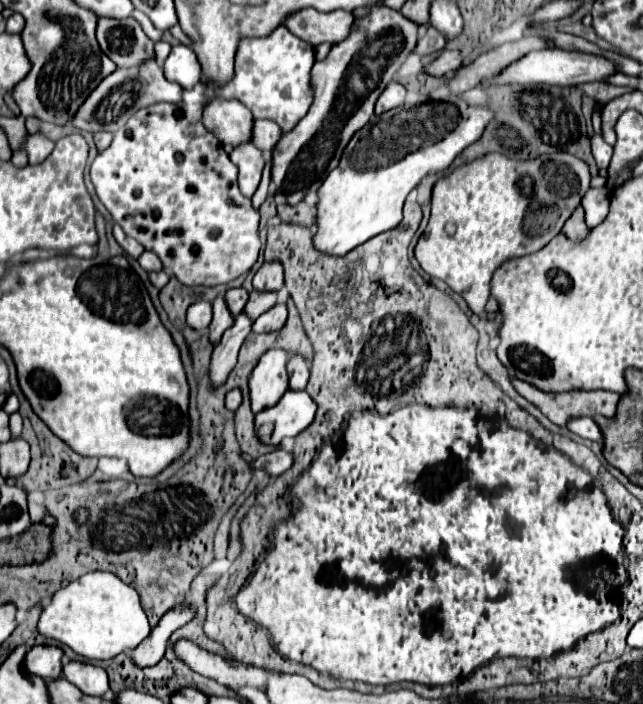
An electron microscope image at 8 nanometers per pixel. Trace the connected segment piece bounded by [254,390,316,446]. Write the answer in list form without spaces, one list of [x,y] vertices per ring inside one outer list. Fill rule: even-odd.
[[[288,390],[276,406],[258,412],[254,422],[256,424],[272,422],[276,428],[270,438],[270,444],[278,446],[284,436],[296,438],[304,428],[308,428],[314,420],[314,414],[316,414],[316,404],[304,390],[302,392]]]

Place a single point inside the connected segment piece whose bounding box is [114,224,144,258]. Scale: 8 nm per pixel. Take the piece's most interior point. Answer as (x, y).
(131, 247)

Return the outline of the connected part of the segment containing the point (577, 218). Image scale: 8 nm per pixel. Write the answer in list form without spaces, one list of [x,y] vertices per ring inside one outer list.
[[[582,206],[576,208],[576,212],[572,212],[572,216],[566,220],[562,232],[564,232],[566,236],[570,236],[570,238],[576,238],[576,240],[578,240],[580,236],[586,236],[586,234],[588,234],[588,226],[586,226],[586,222],[584,222],[584,210],[582,210]]]

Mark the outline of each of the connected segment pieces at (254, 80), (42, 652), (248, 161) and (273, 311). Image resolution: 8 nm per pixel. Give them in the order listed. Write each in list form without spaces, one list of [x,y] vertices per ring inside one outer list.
[[[278,26],[270,36],[240,40],[236,52],[236,74],[224,88],[216,88],[216,96],[240,100],[254,114],[254,118],[274,120],[282,132],[290,132],[296,120],[300,120],[312,104],[312,64],[314,48],[284,26]]]
[[[34,646],[26,658],[26,670],[44,680],[56,680],[62,676],[62,650],[58,646]]]
[[[242,144],[242,146],[234,148],[234,152],[230,154],[230,160],[238,166],[240,192],[246,198],[250,198],[260,184],[260,176],[262,176],[262,168],[264,168],[262,152],[252,144]]]
[[[276,304],[274,308],[270,308],[268,312],[264,312],[262,316],[258,316],[252,324],[252,332],[276,332],[286,324],[286,306],[284,304]]]

